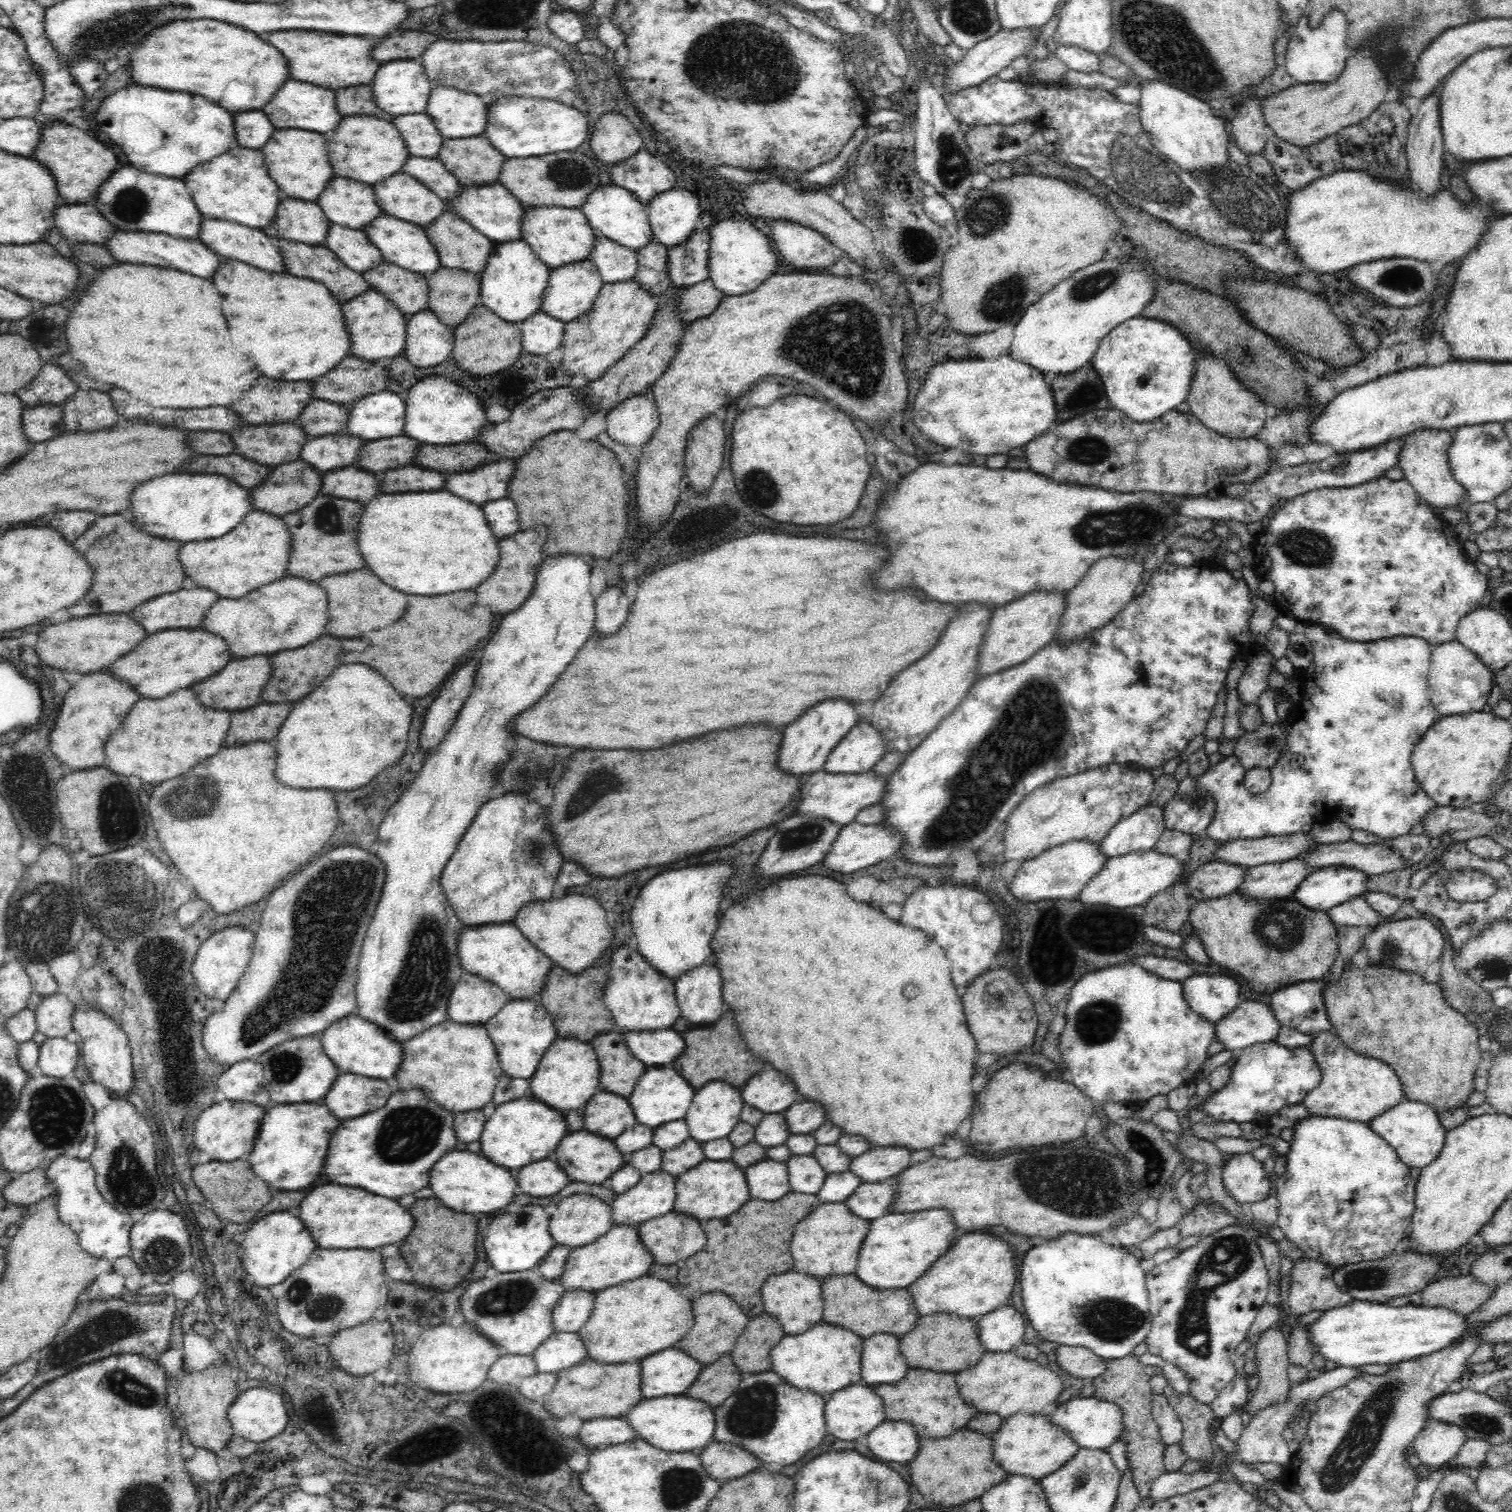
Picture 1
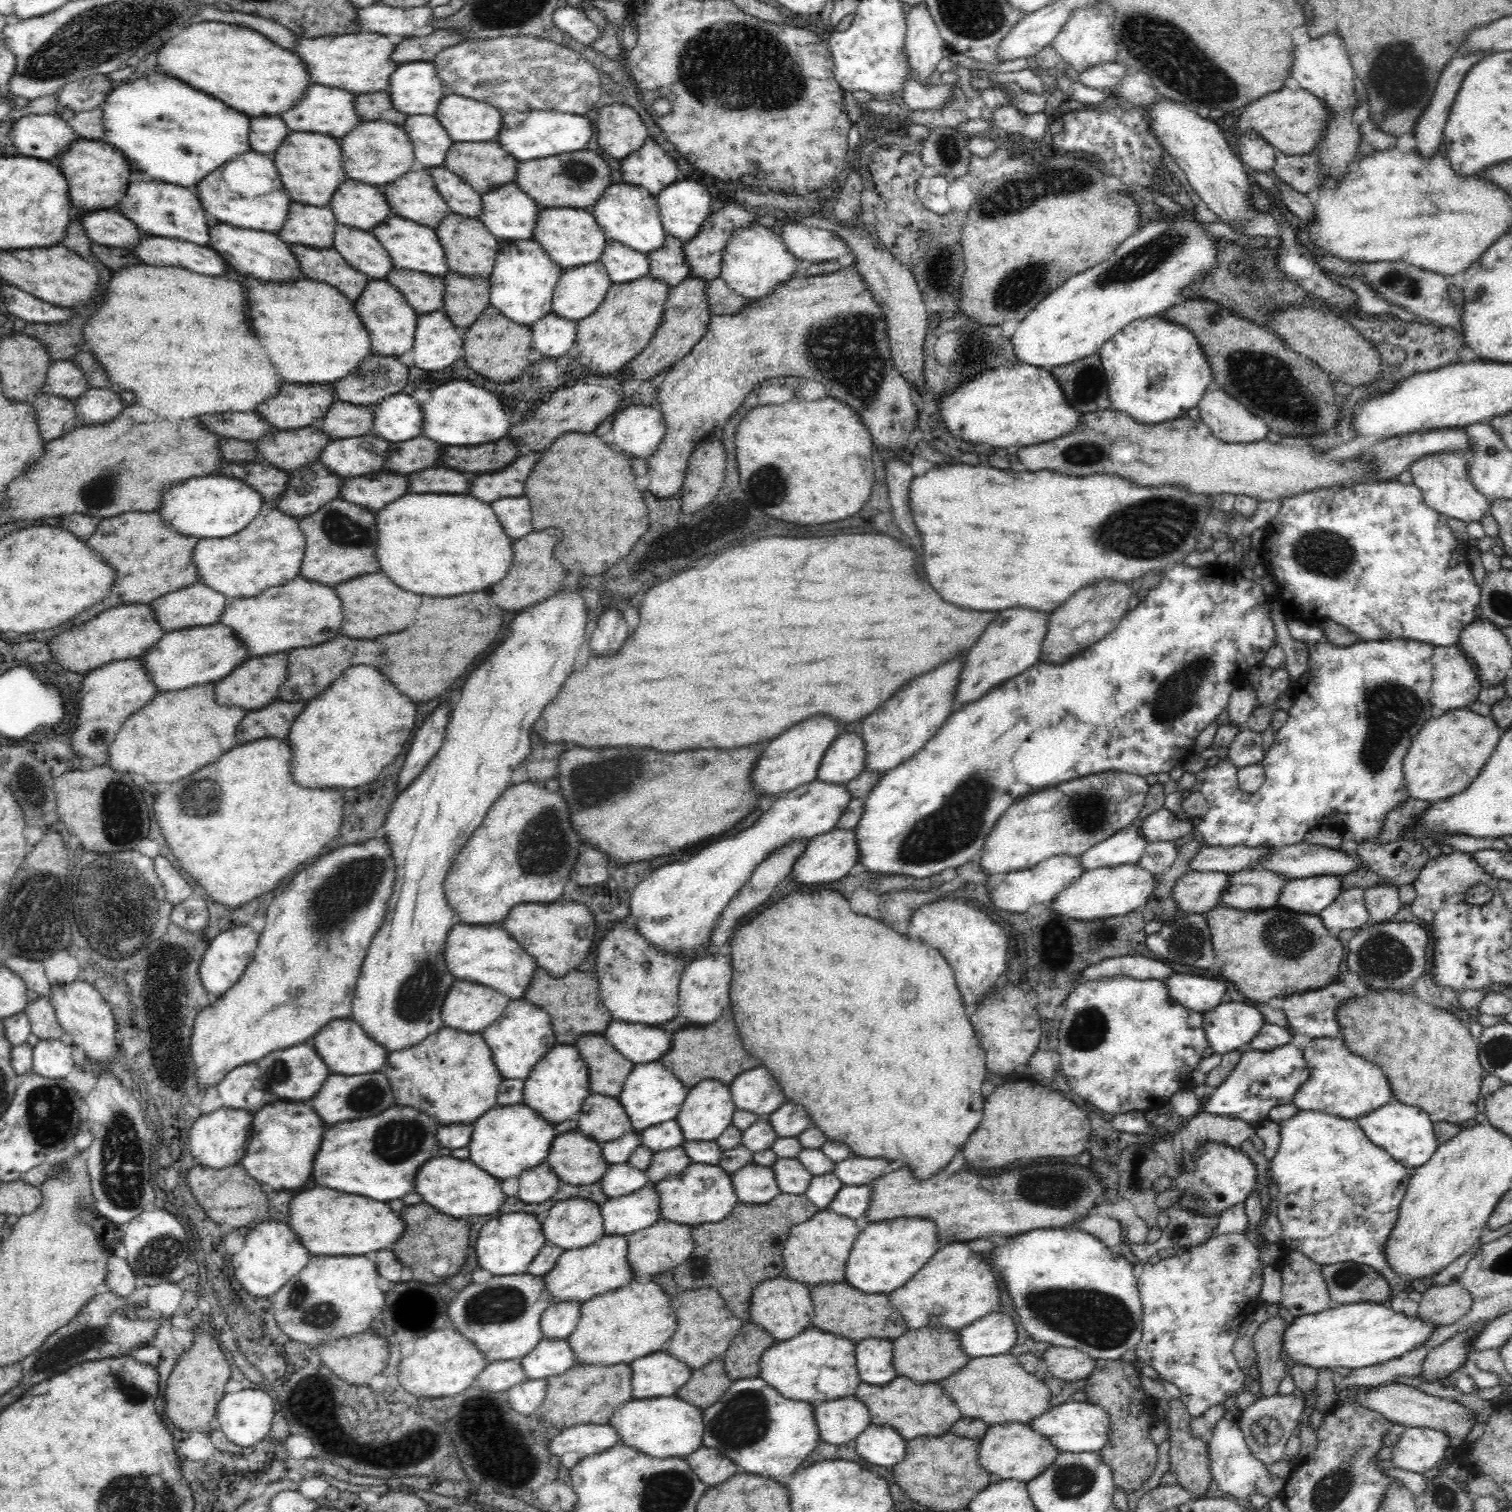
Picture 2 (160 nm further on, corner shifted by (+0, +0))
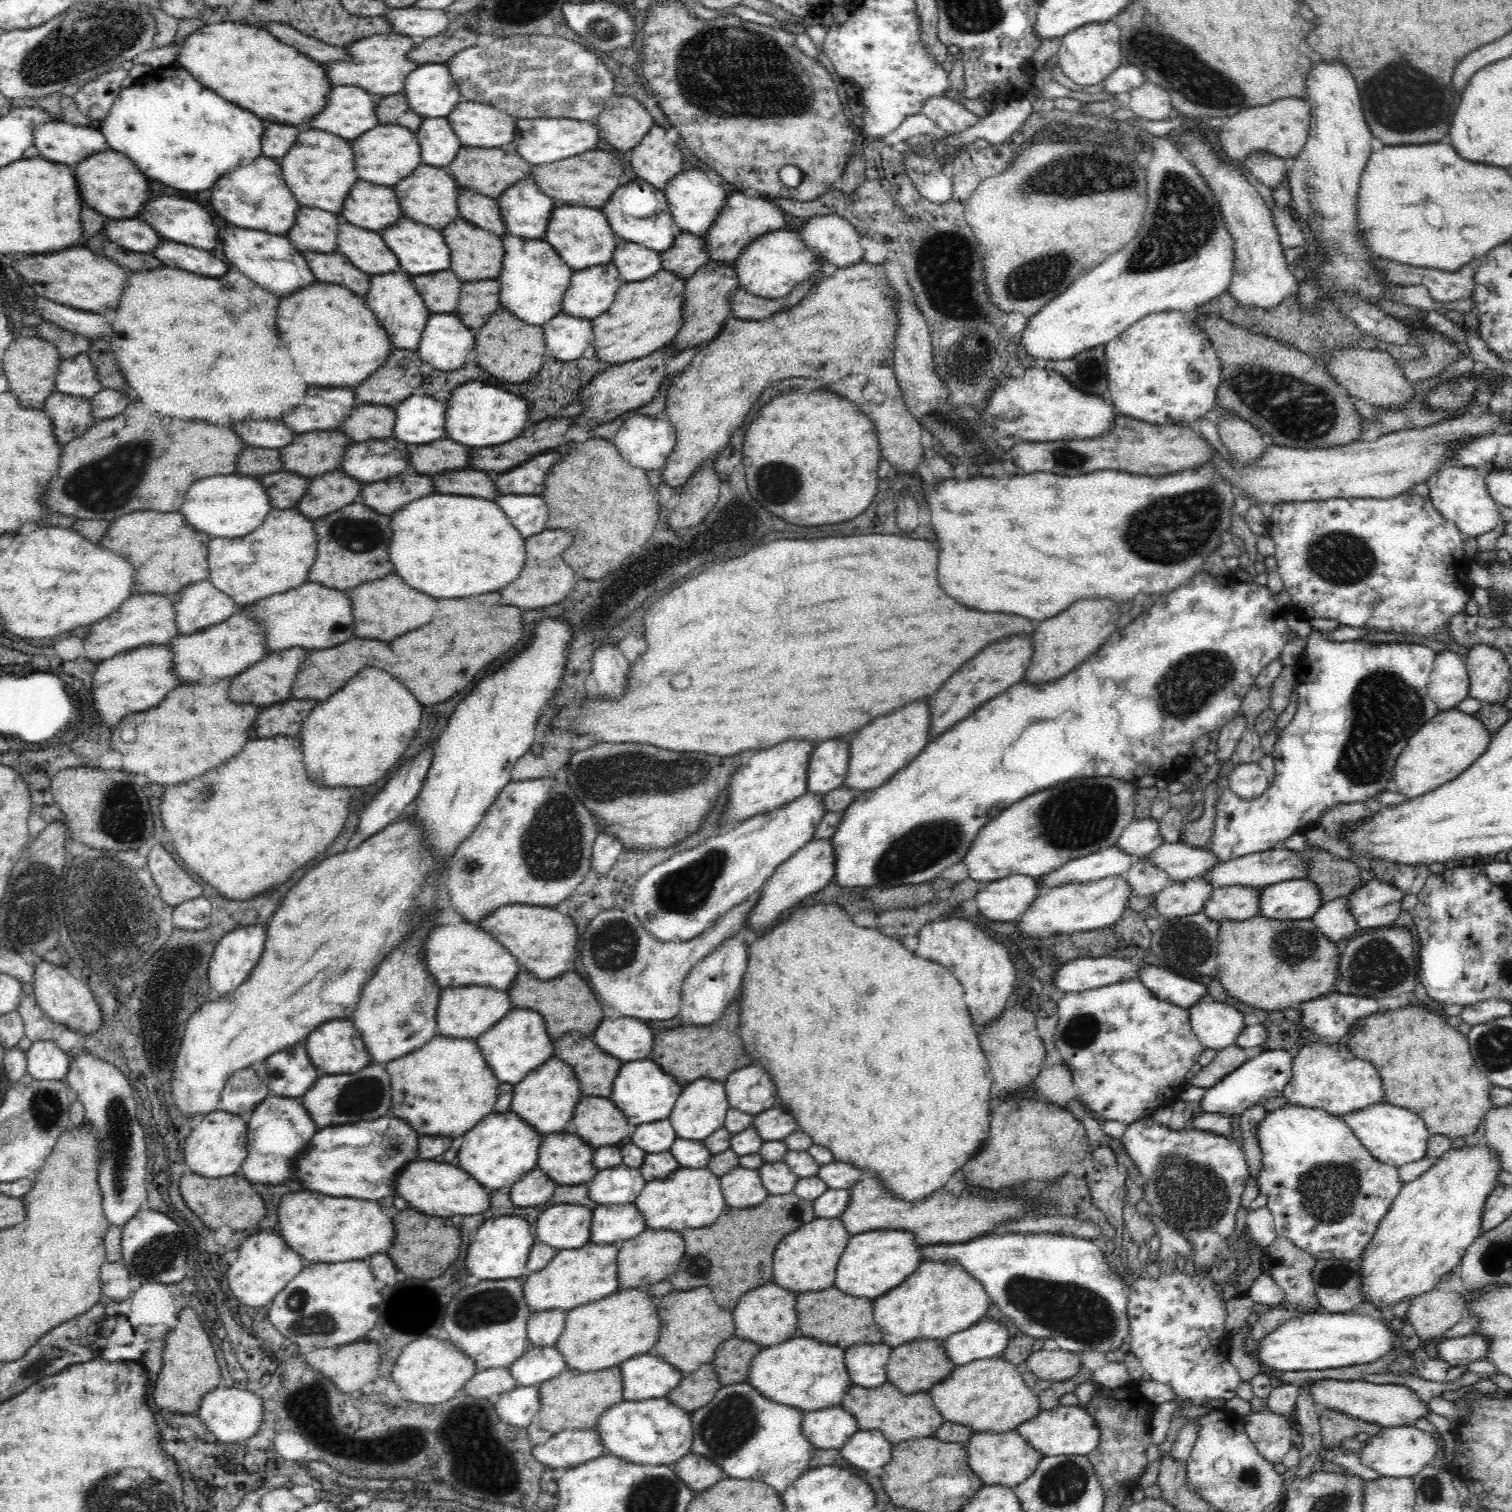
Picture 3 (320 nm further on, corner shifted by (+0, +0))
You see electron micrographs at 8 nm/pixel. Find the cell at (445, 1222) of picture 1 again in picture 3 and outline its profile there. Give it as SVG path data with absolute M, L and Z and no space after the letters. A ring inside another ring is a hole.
M409 1208L394 1215L392 1225L394 1225L396 1236L394 1236L394 1242L386 1248L386 1255L394 1261L396 1269L403 1272L406 1277L426 1280L438 1278L456 1260L461 1243L460 1229L452 1225L450 1217L431 1217L416 1211L416 1209Z

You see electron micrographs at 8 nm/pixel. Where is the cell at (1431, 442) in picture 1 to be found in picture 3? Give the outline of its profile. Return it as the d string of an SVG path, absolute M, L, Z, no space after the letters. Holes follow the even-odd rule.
M1456 464L1442 465L1428 480L1429 498L1446 521L1452 522L1466 538L1478 538L1500 527L1501 507L1489 495L1484 474Z

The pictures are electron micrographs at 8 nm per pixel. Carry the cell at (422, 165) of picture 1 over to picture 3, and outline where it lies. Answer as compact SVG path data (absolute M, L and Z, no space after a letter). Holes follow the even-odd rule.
M458 188L458 192L460 192L458 194L458 208L460 208L462 218L474 222L476 226L480 226L500 238L504 238L508 234L497 199L478 194L467 188Z

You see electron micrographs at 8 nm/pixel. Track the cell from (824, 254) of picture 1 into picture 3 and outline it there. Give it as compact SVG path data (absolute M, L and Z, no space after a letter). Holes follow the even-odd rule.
M837 214L814 216L797 231L816 256L822 256L831 269L859 265L864 256L861 232Z

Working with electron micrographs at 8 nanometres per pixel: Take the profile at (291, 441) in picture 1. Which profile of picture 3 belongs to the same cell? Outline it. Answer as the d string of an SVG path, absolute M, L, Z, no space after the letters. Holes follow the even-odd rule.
M326 429L296 435L292 444L279 451L284 470L313 479L340 470L343 454L352 444L342 430Z

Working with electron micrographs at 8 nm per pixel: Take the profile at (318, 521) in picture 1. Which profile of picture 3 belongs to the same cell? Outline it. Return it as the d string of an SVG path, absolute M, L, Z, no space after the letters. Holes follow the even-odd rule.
M359 501L343 506L326 518L314 521L318 550L316 562L310 572L310 580L320 582L331 589L350 590L364 582L380 580L388 574L394 574L396 570L388 556L388 546L392 542L390 518L392 516L378 514Z

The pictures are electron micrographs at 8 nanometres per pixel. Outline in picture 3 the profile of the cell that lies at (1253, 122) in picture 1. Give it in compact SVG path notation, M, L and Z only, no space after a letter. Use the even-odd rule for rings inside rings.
M1264 151L1252 153L1246 160L1245 166L1252 171L1252 175L1270 190L1275 189L1287 175L1284 159Z

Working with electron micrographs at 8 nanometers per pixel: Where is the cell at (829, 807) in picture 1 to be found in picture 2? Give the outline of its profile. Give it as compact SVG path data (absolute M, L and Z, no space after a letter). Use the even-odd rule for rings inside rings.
M818 779L778 796L748 830L702 848L688 862L662 866L650 878L635 885L630 901L634 927L652 946L673 956L698 950L710 940L710 932L723 908L769 854L794 841L811 839L834 829L850 800L844 785L835 786Z

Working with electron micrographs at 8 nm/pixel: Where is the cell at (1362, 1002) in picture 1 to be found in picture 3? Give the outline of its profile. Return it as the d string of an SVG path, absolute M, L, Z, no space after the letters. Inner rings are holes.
M1424 1006L1404 1008L1400 1012L1378 1012L1368 1016L1364 1022L1354 1024L1349 1031L1352 1038L1347 1046L1356 1058L1372 1062L1372 1066L1382 1076L1385 1102L1408 1108L1420 1116L1430 1136L1444 1136L1454 1141L1473 1135L1483 1124L1484 1115L1495 1108L1490 1098L1491 1082L1475 1066L1468 1048L1467 1036L1459 1034L1446 1024L1444 1018L1433 1014Z

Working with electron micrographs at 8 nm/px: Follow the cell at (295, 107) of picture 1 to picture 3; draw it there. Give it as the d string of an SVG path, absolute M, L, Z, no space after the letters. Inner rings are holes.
M358 86L332 87L326 108L310 122L308 128L318 128L340 138L354 140L380 125L375 109L380 101L381 98Z

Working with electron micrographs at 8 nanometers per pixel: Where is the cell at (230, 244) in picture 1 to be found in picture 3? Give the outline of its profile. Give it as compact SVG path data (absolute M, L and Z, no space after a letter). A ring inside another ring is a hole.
M234 227L226 230L222 240L224 240L222 252L226 254L224 259L232 263L245 277L254 280L258 286L270 290L276 296L288 296L296 290L302 290L316 283L307 260L300 256L301 251L296 250L296 247L288 240L288 236L276 236L276 234L266 234L260 230Z

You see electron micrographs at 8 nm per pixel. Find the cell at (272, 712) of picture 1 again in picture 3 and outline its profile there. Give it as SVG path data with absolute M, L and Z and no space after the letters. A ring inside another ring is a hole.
M288 700L284 704L268 706L248 730L250 738L272 738L272 736L296 737L302 730L304 720L314 710L314 700Z

